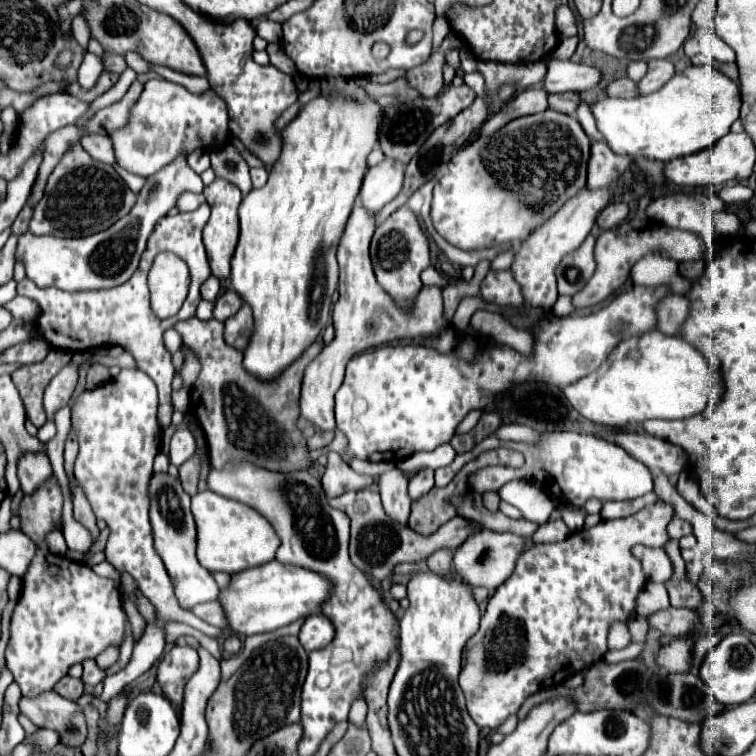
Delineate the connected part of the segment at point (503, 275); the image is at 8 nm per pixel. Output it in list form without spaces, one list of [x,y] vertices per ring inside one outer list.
[[[495,271],[487,273],[485,283],[480,286],[481,297],[493,297],[491,301],[501,305],[523,305],[523,297],[515,279],[511,279],[511,271]]]

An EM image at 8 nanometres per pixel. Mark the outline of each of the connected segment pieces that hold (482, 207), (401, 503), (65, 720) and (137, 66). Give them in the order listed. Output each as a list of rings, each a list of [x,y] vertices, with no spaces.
[[[557,111],[519,117],[489,137],[477,137],[451,159],[447,173],[441,175],[433,189],[431,221],[447,243],[463,251],[487,249],[501,243],[521,243],[549,217],[553,217],[569,199],[585,189],[589,157],[591,141],[573,117]]]
[[[397,467],[379,477],[379,493],[385,513],[393,521],[407,525],[411,513],[411,499],[407,495],[407,479]]]
[[[47,691],[37,699],[21,699],[19,707],[39,729],[53,729],[63,745],[81,747],[85,743],[87,723],[79,703]]]
[[[135,51],[125,53],[125,61],[127,61],[127,67],[131,67],[137,73],[147,73],[149,71],[149,63],[139,53],[135,53]]]

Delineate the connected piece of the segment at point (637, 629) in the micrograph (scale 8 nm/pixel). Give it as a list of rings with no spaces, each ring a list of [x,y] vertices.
[[[635,616],[629,623],[628,629],[631,633],[631,641],[633,643],[644,642],[646,639],[649,626],[646,618],[641,616]]]

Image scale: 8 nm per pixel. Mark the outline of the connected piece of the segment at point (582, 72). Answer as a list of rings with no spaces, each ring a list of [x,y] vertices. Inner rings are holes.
[[[551,59],[547,75],[543,79],[543,89],[547,93],[563,91],[585,91],[599,83],[601,73],[595,67],[573,63],[571,59]]]

